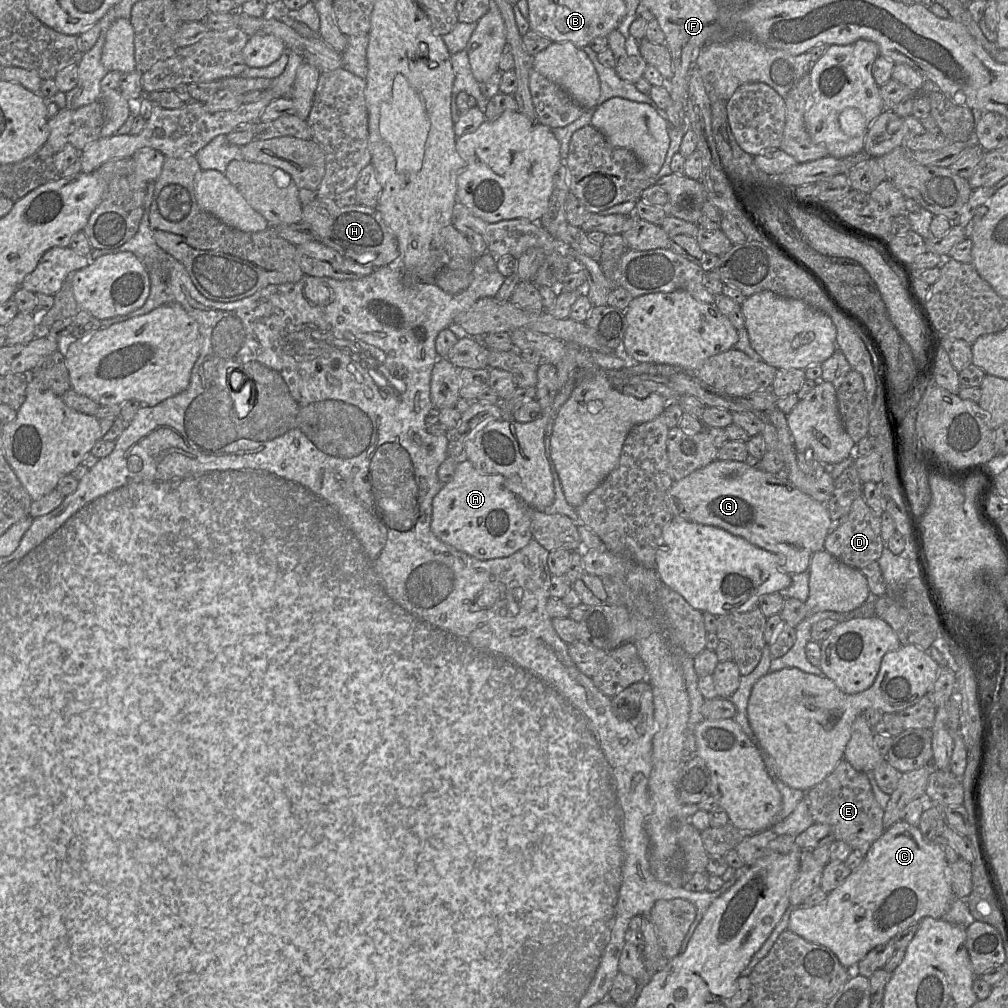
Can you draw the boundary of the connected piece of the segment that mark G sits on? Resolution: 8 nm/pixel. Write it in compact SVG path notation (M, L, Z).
M716 459L679 481L666 493L674 518L712 525L744 538L752 545L779 555L780 570L805 572L812 556L824 549L829 534L827 505L800 491L788 479L780 479L745 462Z

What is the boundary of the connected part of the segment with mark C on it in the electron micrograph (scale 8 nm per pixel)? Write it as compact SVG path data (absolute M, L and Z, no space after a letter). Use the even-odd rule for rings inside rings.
M899 820L870 846L861 865L827 898L813 907L797 907L790 915L788 929L805 940L829 948L847 969L856 970L857 963L874 947L884 944L897 933L924 917L940 919L955 898L949 882L949 863L935 842L923 838L918 827Z

